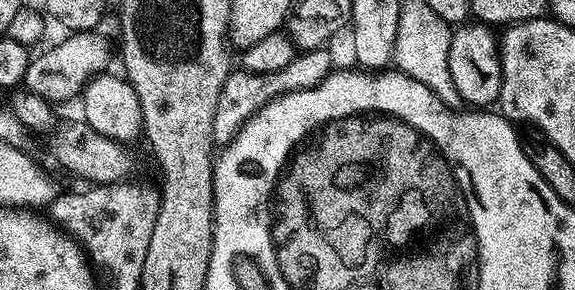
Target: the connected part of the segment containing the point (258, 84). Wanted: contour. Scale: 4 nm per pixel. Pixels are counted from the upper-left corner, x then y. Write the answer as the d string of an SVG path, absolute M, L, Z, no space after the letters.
M328 49L302 50L287 64L287 68L279 68L279 72L263 72L253 74L244 68L234 69L226 78L219 92L215 118L213 120L213 141L217 144L227 144L241 129L242 124L256 110L261 110L272 98L281 94L290 94L292 90L306 90L319 83L335 66Z

